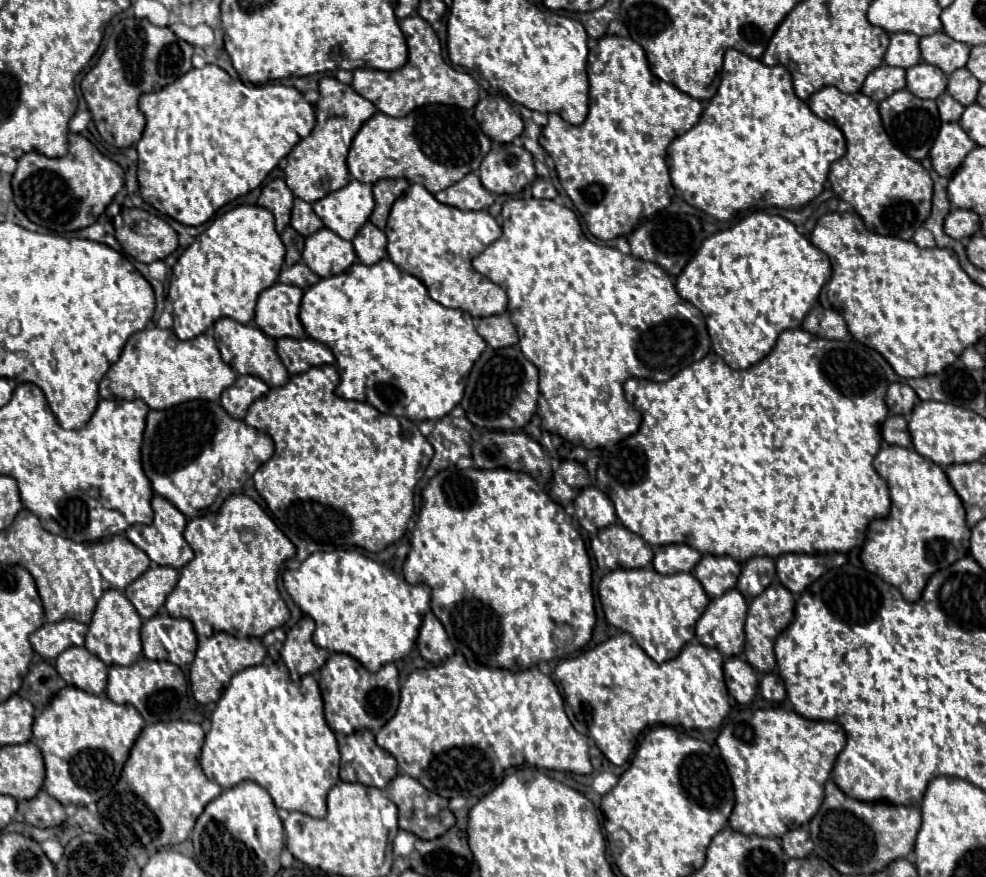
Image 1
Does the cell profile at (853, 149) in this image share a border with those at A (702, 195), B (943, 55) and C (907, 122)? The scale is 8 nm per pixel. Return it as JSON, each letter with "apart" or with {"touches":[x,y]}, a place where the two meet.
{"A":{"touches":[841,133]},"B":"apart","C":{"touches":[891,140]}}

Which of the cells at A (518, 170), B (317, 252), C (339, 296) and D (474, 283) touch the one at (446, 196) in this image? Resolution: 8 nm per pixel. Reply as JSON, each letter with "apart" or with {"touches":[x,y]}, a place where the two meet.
{"A":{"touches":[483,185]},"B":"apart","C":"apart","D":{"touches":[456,207]}}

